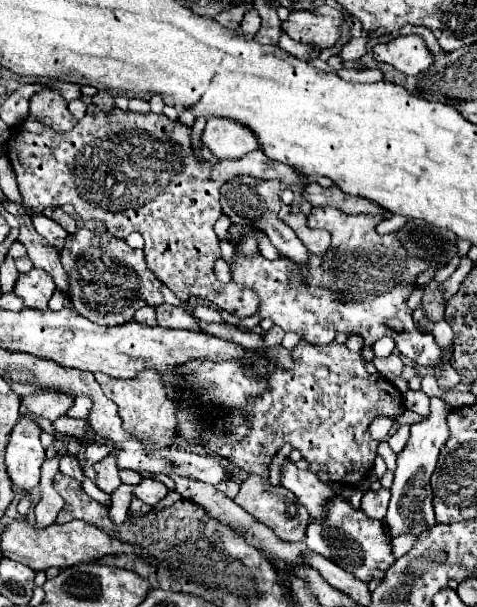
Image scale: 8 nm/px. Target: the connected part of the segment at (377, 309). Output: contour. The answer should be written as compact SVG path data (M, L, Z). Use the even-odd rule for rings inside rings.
M312 208L306 226L324 228L330 232L332 242L326 254L310 254L306 266L292 262L282 254L278 260L256 256L256 266L272 266L272 278L268 274L262 274L258 278L262 292L266 296L270 294L270 300L262 298L260 294L260 310L252 318L240 320L234 314L222 312L224 322L252 330L260 324L260 320L270 318L284 332L296 332L308 342L332 342L338 332L358 332L360 336L364 336L366 342L367 349L363 349L362 353L366 362L373 361L372 344L386 334L396 342L396 350L402 356L410 358L416 366L434 368L434 376L440 388L460 384L460 374L450 364L442 364L444 354L434 336L412 324L412 310L406 306L418 274L432 266L440 266L442 262L416 260L414 256L406 254L404 248L398 244L396 232L384 236L378 234L376 224L386 218L390 218L390 212L350 216L336 208ZM390 318L400 318L406 330L402 334L396 334L386 328L384 322Z

